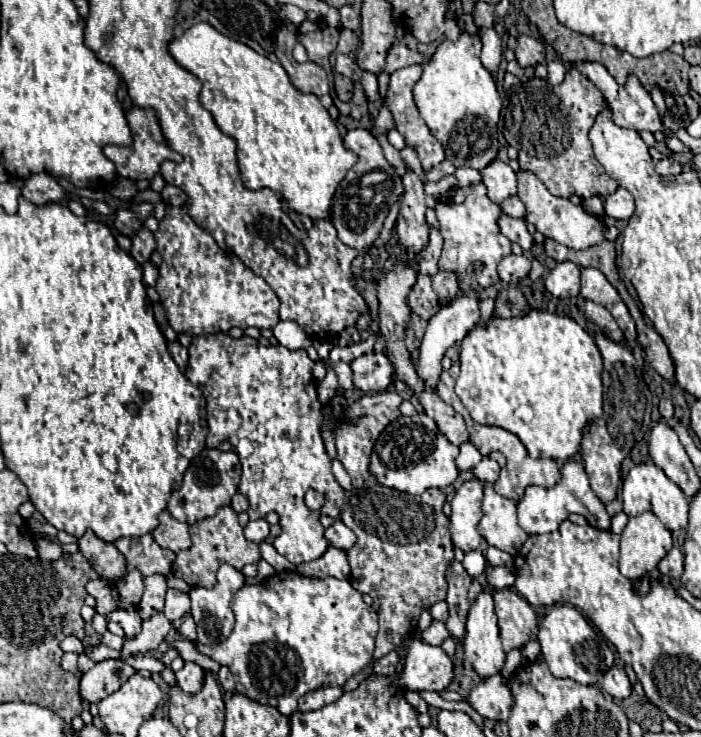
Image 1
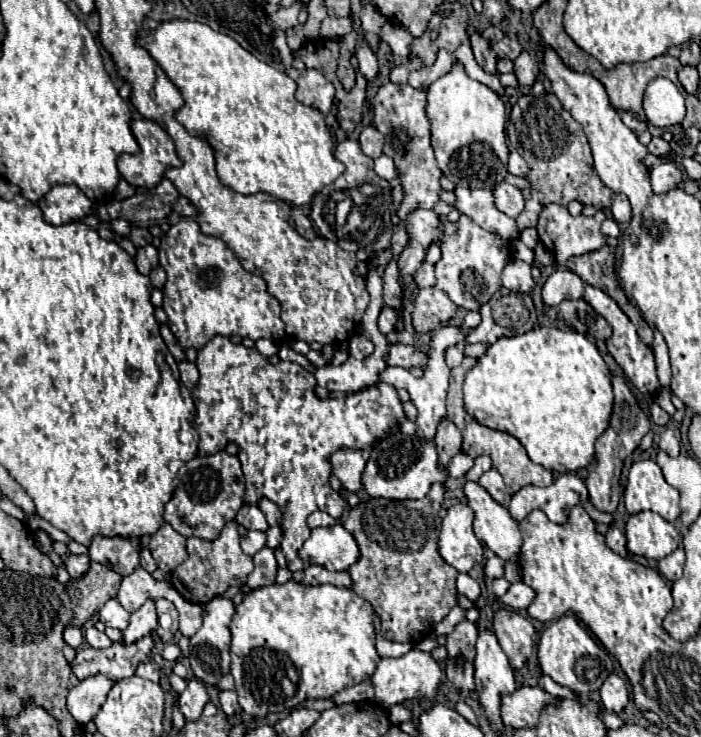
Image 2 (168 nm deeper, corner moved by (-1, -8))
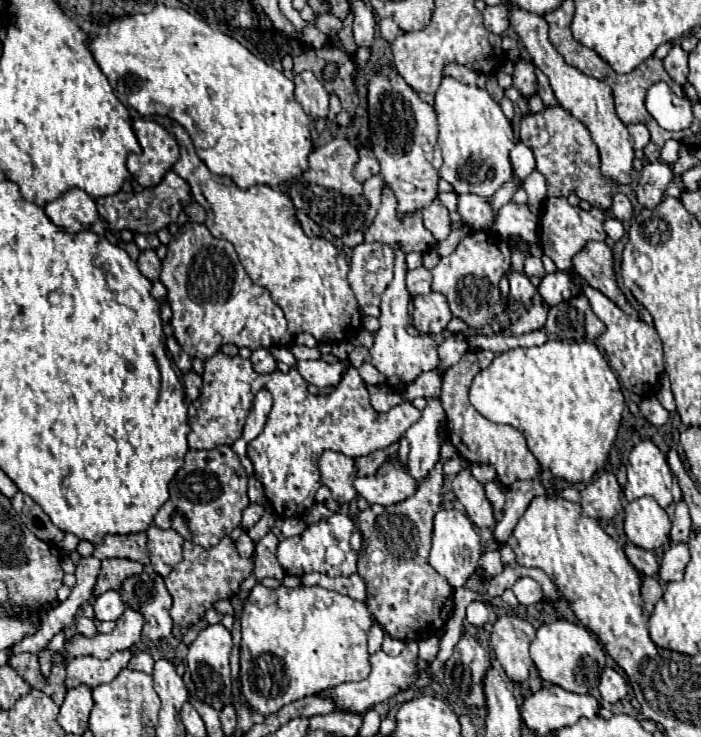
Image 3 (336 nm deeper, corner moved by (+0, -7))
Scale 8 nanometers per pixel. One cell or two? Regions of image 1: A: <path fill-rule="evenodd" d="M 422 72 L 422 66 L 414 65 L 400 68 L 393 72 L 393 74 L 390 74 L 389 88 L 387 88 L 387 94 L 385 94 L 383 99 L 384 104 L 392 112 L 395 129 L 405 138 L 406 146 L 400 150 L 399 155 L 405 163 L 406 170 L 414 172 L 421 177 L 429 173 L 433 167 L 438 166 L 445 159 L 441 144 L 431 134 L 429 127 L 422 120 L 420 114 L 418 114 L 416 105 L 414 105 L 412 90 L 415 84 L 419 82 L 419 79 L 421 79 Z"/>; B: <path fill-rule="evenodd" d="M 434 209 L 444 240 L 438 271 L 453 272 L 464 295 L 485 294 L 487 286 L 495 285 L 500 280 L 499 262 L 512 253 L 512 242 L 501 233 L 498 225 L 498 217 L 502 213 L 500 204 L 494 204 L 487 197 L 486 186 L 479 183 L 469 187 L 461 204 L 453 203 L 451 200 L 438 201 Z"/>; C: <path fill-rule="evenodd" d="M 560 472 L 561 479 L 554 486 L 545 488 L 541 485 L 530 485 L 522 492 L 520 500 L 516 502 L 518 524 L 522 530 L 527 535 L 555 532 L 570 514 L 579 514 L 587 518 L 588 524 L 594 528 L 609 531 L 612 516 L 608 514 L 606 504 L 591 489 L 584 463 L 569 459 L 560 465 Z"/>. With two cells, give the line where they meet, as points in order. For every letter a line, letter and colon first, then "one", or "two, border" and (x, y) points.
A: two, border (406, 146), (410, 145), (415, 150), (425, 173)
B: one
C: one

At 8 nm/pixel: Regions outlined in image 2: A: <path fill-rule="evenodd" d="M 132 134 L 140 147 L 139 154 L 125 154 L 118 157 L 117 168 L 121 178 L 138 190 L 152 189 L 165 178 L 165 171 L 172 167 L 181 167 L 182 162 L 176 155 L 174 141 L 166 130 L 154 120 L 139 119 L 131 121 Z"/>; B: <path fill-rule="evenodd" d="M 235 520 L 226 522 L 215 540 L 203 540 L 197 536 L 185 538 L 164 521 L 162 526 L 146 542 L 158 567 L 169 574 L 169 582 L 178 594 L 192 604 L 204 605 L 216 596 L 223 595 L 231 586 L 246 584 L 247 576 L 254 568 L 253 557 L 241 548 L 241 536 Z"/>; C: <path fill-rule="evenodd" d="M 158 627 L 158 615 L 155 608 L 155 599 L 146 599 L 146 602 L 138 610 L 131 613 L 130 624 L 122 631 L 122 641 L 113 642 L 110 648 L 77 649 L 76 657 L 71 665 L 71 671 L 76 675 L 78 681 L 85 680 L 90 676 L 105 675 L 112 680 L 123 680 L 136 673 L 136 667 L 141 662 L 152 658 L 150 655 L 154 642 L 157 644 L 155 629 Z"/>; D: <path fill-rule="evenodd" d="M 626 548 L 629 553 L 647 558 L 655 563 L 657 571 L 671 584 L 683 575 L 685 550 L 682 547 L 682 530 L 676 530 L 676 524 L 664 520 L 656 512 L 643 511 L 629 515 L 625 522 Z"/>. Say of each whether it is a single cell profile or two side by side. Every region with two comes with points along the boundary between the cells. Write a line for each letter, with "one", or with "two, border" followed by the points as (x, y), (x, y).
A: one
B: two, border (187, 539), (185, 544), (186, 558), (168, 573)
C: two, border (154, 633), (151, 632), (143, 635), (131, 643), (120, 642)
D: two, border (681, 546), (679, 545), (655, 563)

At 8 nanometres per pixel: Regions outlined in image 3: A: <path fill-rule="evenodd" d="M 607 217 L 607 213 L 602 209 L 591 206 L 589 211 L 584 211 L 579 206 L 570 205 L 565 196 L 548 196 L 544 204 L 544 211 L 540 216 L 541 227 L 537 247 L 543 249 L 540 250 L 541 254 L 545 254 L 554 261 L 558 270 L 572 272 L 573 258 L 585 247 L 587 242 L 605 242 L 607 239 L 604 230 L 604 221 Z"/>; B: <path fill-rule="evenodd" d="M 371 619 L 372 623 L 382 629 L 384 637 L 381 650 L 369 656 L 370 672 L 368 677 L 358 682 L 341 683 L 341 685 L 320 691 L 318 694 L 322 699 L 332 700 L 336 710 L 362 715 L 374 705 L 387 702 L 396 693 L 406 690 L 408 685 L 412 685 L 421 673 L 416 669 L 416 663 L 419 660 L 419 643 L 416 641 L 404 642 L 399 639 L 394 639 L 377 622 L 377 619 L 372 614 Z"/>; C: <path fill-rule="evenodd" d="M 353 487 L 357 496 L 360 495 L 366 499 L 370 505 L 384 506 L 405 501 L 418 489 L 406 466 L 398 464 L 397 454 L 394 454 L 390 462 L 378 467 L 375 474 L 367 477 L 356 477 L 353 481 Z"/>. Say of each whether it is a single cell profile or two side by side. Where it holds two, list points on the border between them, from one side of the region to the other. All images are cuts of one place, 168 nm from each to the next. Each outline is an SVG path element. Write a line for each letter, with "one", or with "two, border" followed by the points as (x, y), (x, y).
A: one
B: two, border (405, 642), (404, 648), (397, 654), (391, 655), (381, 650)
C: one

